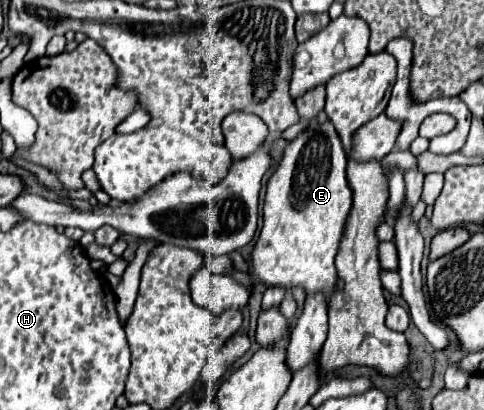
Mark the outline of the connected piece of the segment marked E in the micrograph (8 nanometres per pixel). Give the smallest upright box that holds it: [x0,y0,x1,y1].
[253,120,351,296]

